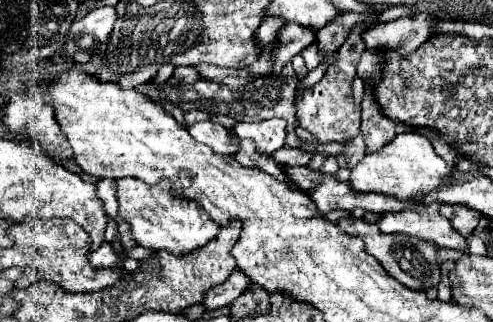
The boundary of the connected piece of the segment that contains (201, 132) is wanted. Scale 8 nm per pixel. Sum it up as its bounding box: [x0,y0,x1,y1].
[188,121,238,155]

